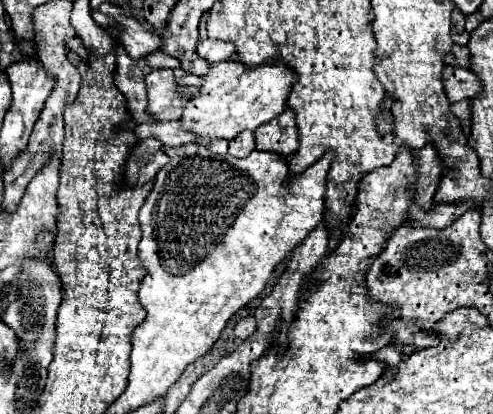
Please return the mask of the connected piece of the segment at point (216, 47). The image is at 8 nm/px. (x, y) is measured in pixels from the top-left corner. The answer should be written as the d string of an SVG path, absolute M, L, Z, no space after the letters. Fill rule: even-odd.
M204 39L198 43L198 55L202 59L206 59L208 63L216 63L216 61L226 61L228 57L232 57L236 53L232 43L226 41L218 41L218 39Z

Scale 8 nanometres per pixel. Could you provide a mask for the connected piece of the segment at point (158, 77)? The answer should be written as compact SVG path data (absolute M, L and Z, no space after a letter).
M152 69L146 75L148 91L148 113L156 121L172 121L182 117L182 109L192 95L180 93L180 85L170 69Z

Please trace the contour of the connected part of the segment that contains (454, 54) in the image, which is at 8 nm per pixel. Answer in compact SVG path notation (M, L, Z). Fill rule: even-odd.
M454 45L454 49L448 55L444 55L444 57L446 57L444 61L450 63L450 65L454 65L454 67L468 69L468 65L470 65L470 51L464 45Z

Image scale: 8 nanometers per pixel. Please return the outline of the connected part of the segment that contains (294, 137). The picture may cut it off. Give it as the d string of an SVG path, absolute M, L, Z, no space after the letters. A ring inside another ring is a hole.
M286 109L280 117L268 121L268 125L260 125L254 135L258 151L272 151L282 157L290 157L298 149L298 127L294 111Z

